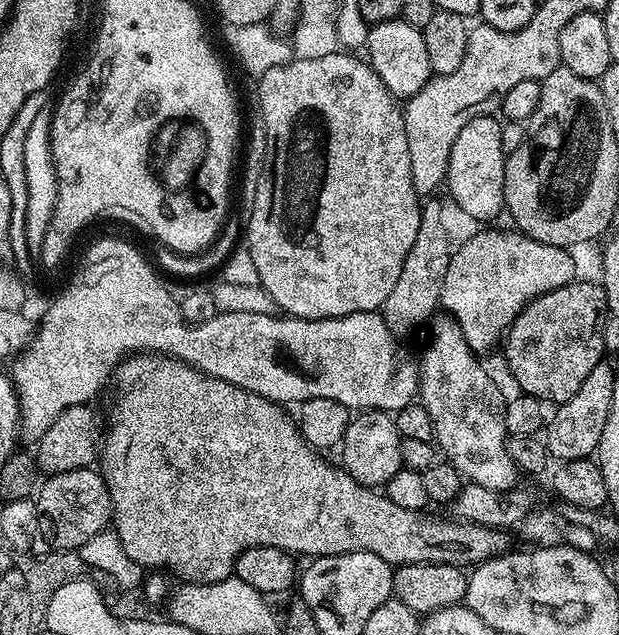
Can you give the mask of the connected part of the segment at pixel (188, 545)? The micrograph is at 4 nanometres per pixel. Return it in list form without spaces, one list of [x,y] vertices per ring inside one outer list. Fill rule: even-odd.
[[[140,353],[135,357],[129,357],[120,364],[120,387],[124,392],[116,403],[116,420],[112,428],[107,428],[102,439],[102,450],[98,455],[98,467],[108,484],[108,492],[112,498],[111,526],[118,533],[118,541],[122,541],[122,549],[126,549],[134,561],[145,569],[164,569],[169,567],[176,575],[181,575],[184,581],[195,585],[197,583],[217,583],[229,578],[236,566],[236,559],[246,549],[255,547],[273,547],[291,553],[293,556],[308,555],[307,557],[319,557],[321,555],[341,555],[342,553],[354,553],[365,551],[382,557],[393,565],[406,563],[455,563],[457,565],[476,565],[486,559],[505,550],[508,539],[503,530],[495,527],[479,527],[473,523],[461,523],[459,521],[440,521],[431,519],[428,513],[411,511],[410,509],[398,509],[394,501],[390,501],[387,495],[379,490],[362,487],[353,481],[347,471],[339,466],[331,467],[324,459],[319,459],[317,452],[309,447],[300,433],[299,426],[288,420],[288,415],[283,406],[272,403],[266,397],[250,393],[246,389],[238,389],[238,385],[230,385],[221,379],[210,377],[198,369],[194,369],[189,363],[183,363],[180,359],[169,359],[167,355],[155,353]],[[152,411],[152,419],[144,420]]]

